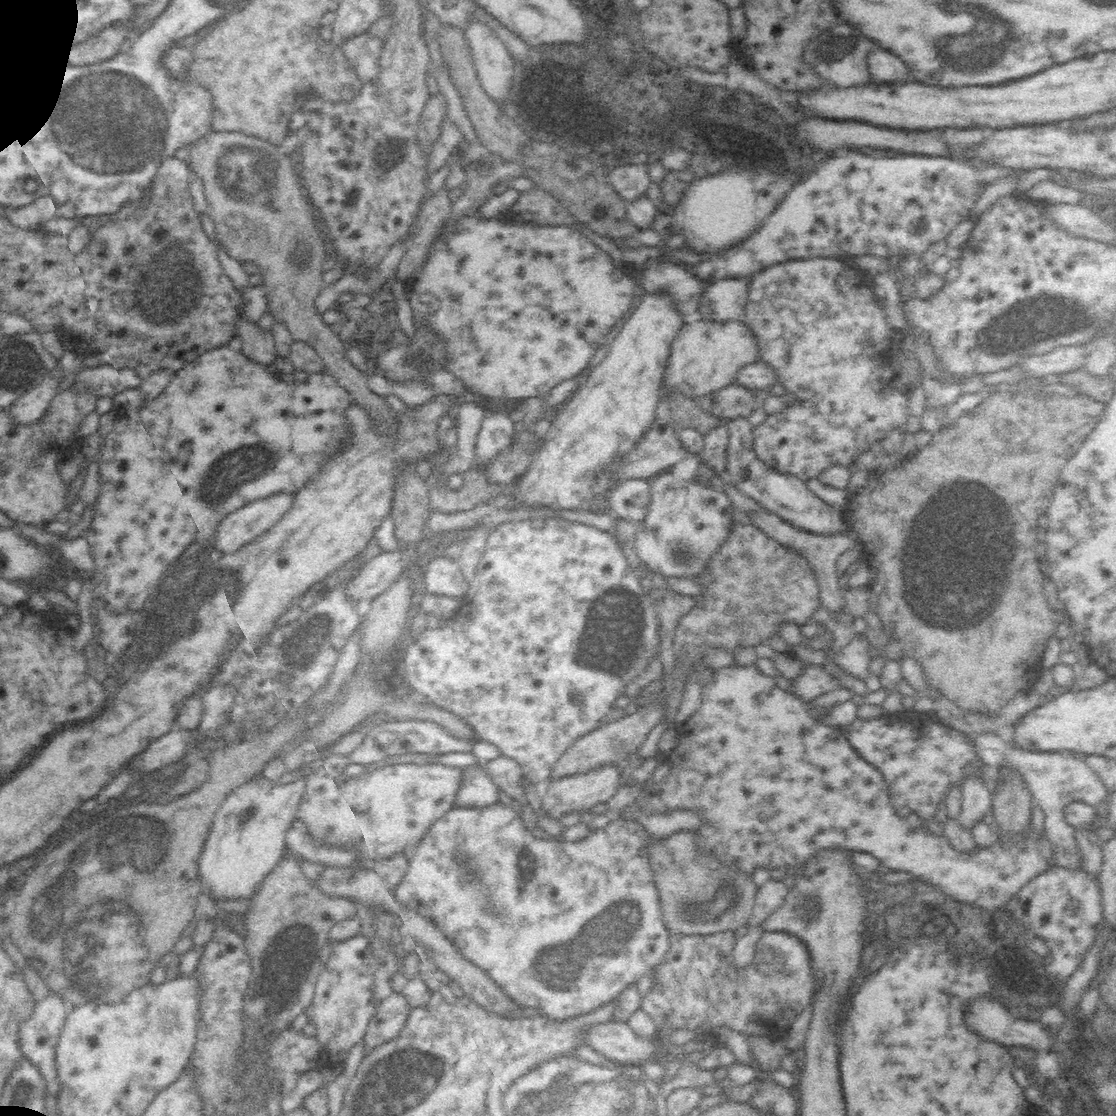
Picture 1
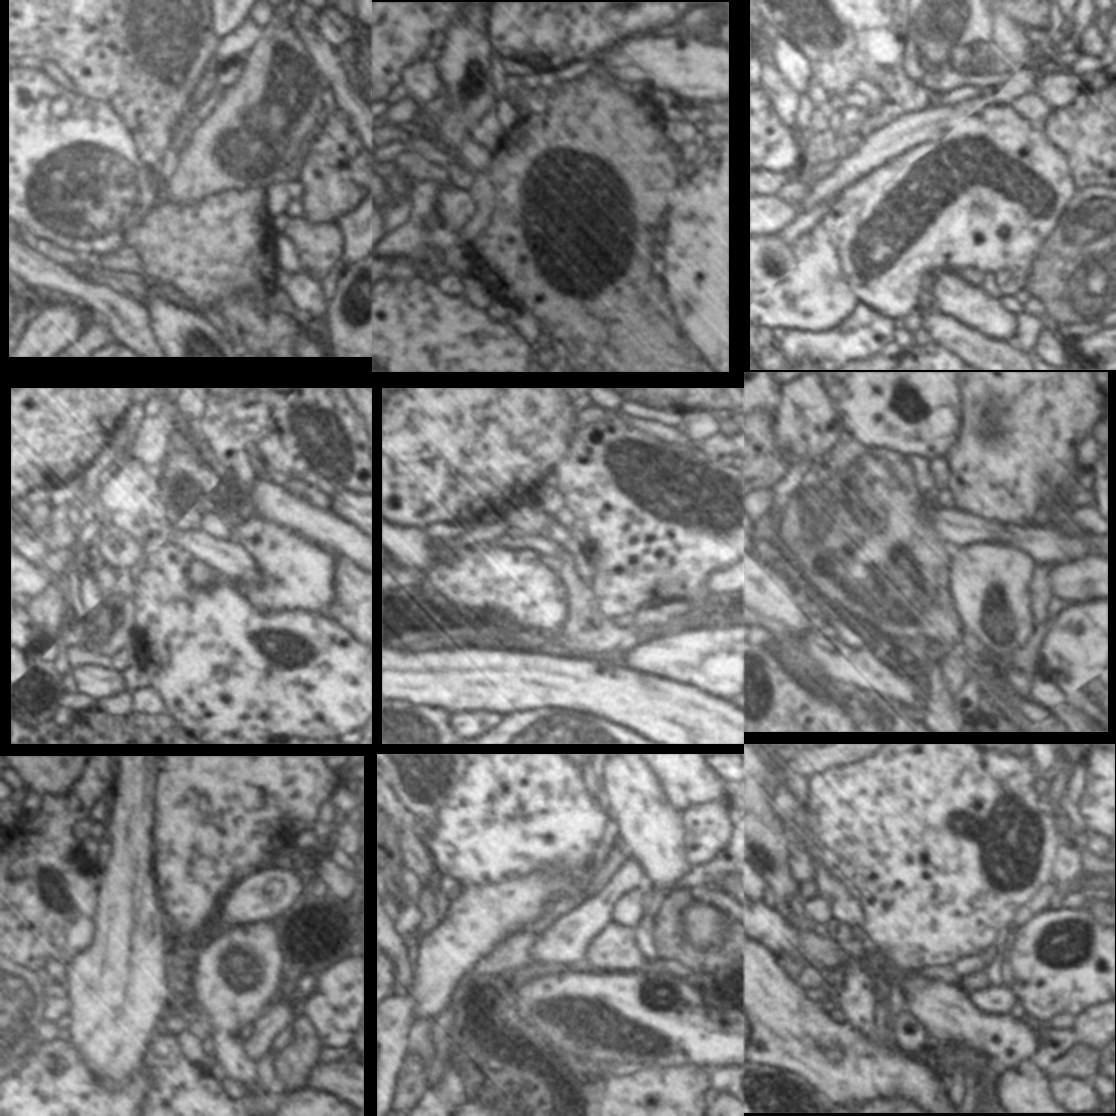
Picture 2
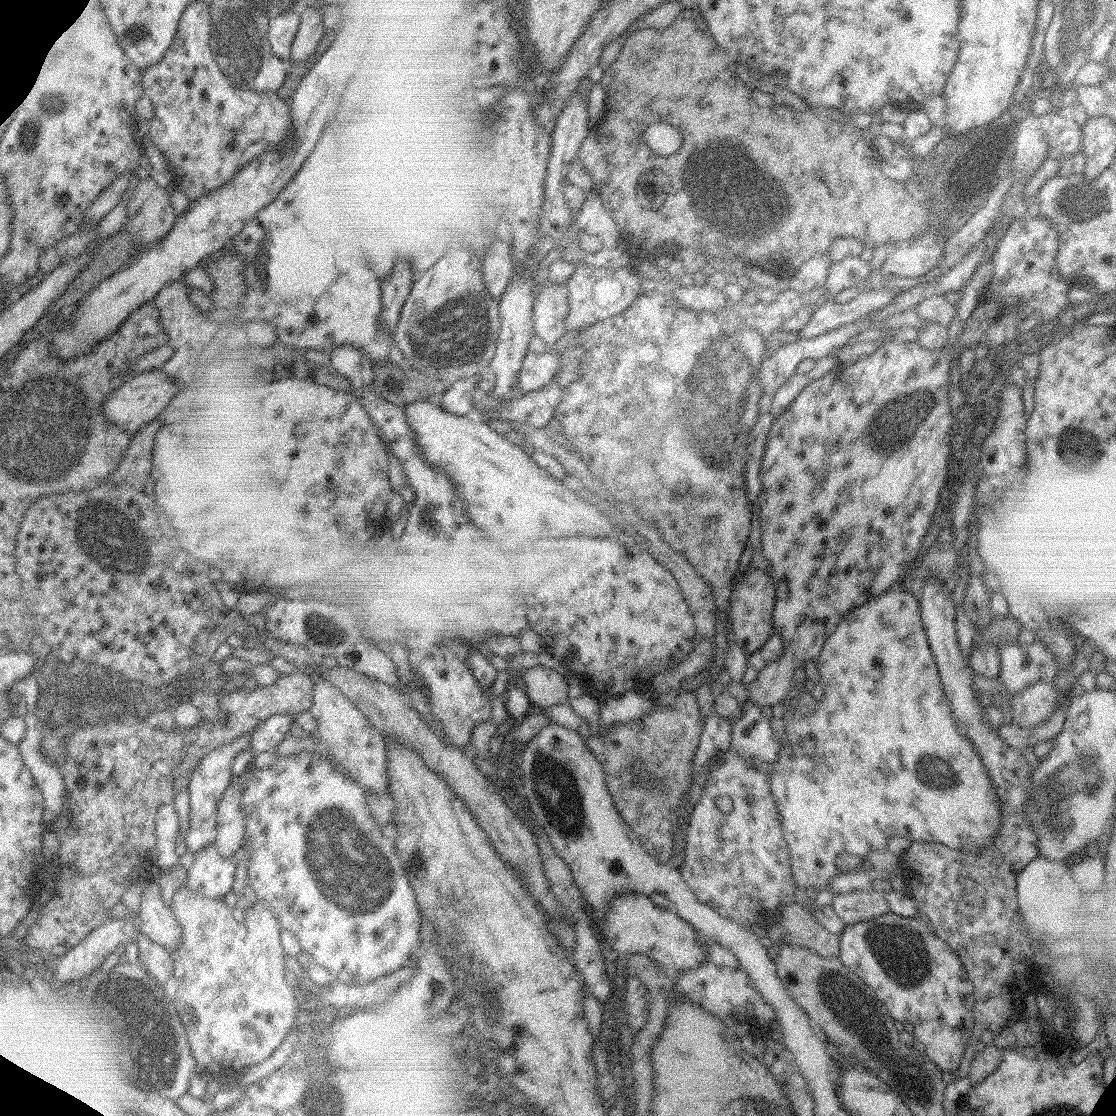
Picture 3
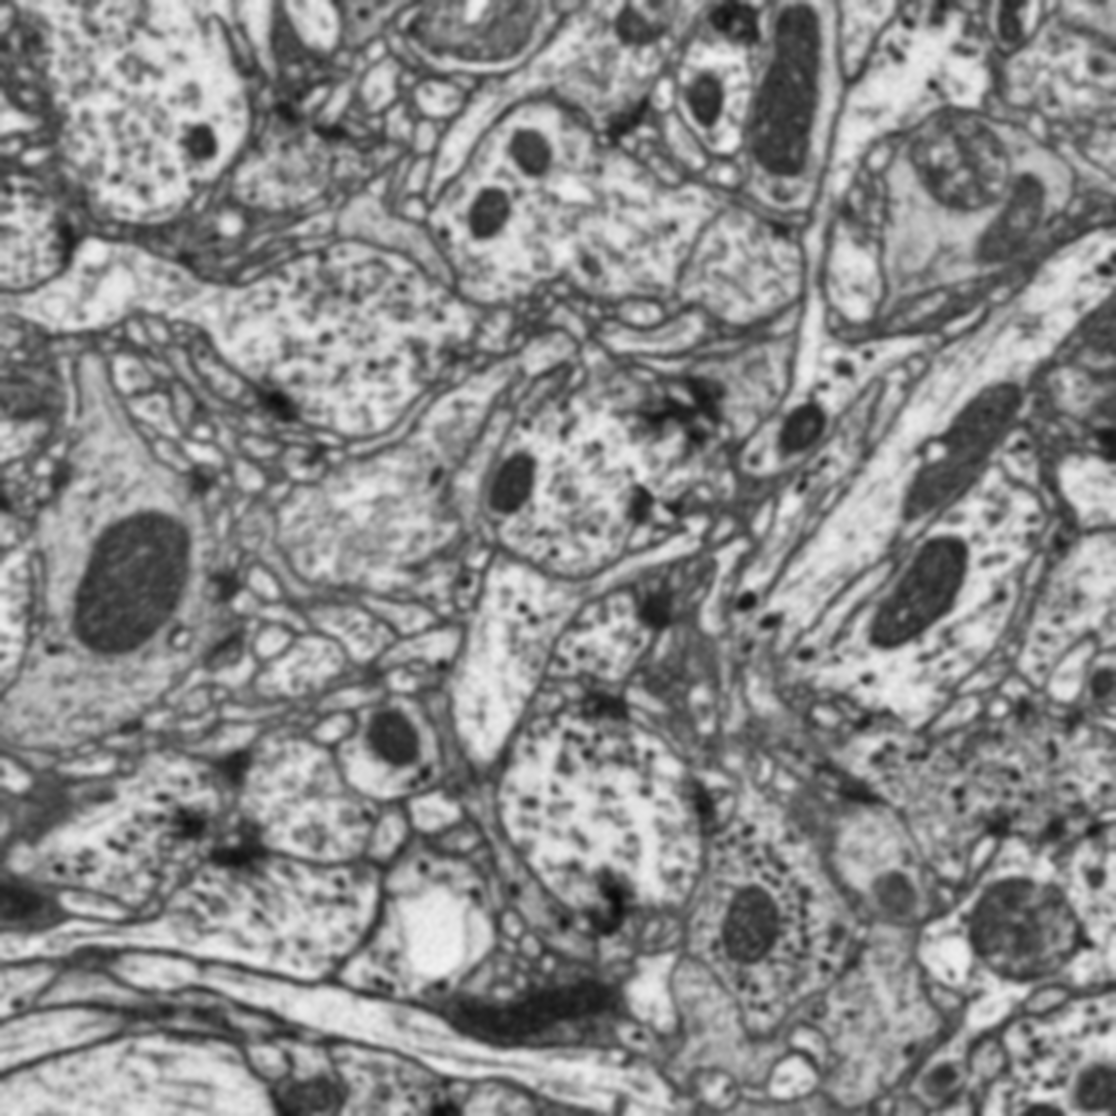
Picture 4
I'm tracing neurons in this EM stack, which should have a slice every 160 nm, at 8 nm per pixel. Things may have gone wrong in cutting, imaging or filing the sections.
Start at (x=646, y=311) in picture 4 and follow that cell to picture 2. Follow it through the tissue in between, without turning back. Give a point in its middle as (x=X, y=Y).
(x=807, y=354)

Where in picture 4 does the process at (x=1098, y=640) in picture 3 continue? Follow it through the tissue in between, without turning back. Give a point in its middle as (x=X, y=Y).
(x=315, y=19)

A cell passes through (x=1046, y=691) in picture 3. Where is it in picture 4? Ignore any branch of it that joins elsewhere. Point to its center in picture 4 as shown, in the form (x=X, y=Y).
(x=436, y=100)

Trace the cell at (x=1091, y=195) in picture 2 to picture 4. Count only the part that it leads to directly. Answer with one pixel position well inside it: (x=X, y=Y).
(x=375, y=220)

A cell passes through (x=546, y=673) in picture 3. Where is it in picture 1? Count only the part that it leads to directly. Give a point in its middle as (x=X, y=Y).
(x=444, y=577)

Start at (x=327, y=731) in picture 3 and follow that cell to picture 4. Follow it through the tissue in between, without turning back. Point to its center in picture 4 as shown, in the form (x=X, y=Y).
(x=844, y=604)

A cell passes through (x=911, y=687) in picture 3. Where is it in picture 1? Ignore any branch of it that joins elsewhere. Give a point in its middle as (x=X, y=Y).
(x=566, y=926)

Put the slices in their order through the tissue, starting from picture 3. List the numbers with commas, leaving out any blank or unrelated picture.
3, 4, 1, 2

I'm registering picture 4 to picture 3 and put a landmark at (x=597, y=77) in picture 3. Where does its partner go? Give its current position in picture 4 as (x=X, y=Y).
(x=81, y=753)

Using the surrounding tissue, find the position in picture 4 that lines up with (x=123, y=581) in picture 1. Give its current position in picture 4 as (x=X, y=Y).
(x=1010, y=477)

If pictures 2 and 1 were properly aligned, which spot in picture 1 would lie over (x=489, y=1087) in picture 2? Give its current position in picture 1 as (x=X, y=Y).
(x=523, y=31)

